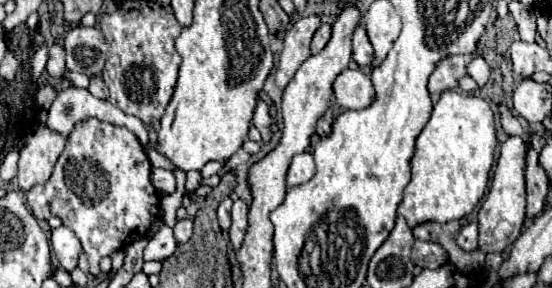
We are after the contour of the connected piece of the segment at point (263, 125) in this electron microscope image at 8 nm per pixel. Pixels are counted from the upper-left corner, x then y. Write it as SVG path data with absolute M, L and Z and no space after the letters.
M258 102L258 106L256 106L254 111L254 126L260 130L260 134L262 134L262 140L264 142L268 142L270 140L270 116L268 116L268 106L266 106L266 102Z

